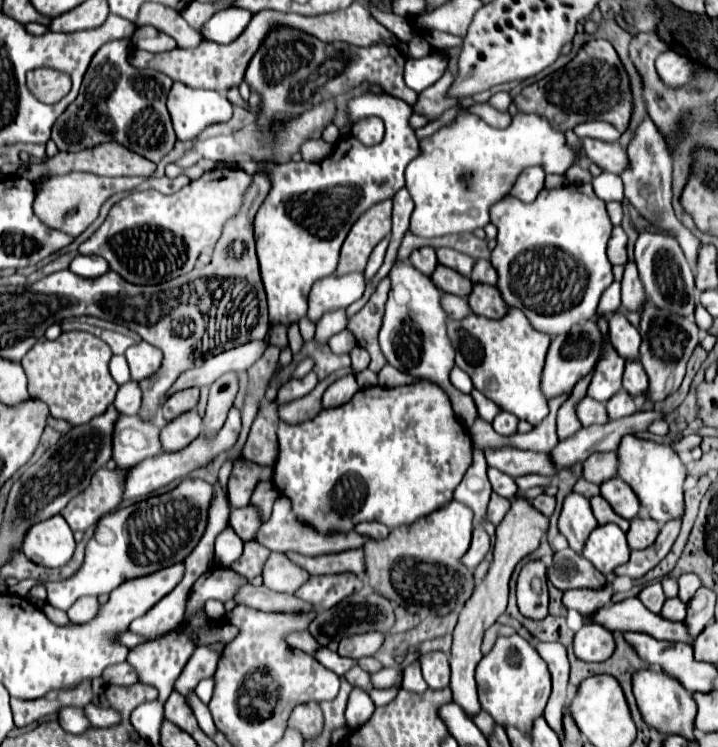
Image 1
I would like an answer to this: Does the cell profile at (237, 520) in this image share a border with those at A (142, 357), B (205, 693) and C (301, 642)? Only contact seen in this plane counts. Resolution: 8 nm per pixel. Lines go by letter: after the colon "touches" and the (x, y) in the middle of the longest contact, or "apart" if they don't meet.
A: apart
B: apart
C: apart

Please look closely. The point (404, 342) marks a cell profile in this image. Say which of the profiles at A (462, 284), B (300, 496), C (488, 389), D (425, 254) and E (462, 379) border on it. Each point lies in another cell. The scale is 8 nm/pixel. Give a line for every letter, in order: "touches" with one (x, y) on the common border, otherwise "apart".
A: touches (436, 285)
B: touches (448, 398)
C: touches (451, 342)
D: touches (418, 270)
E: touches (454, 385)

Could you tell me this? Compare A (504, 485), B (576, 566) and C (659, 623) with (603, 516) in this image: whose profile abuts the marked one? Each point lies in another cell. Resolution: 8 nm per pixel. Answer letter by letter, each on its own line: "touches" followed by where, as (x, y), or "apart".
A: apart
B: apart
C: apart

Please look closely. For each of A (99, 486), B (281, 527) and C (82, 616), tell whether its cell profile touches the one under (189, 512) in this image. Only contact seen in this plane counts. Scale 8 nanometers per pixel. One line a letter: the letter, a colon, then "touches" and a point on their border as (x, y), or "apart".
A: touches (106, 514)
B: apart
C: touches (80, 597)

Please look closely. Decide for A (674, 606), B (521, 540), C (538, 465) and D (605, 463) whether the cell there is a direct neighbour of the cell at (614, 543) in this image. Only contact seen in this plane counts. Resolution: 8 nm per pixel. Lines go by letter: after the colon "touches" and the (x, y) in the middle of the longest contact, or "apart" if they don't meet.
A: apart
B: apart
C: apart
D: apart

